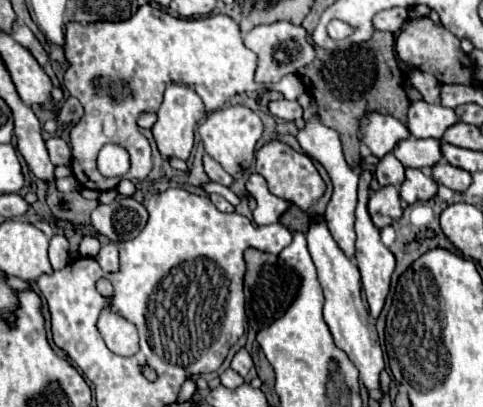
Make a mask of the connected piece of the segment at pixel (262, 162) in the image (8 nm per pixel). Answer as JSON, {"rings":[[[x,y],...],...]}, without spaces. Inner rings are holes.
{"rings":[[[270,141],[268,145],[264,145],[258,151],[258,155],[256,155],[256,171],[268,181],[268,189],[274,195],[292,201],[294,205],[298,205],[304,211],[308,211],[312,207],[312,203],[318,201],[326,191],[326,185],[324,185],[320,173],[316,171],[314,163],[310,161],[310,157],[296,153],[294,149],[290,149],[282,141]]]}

